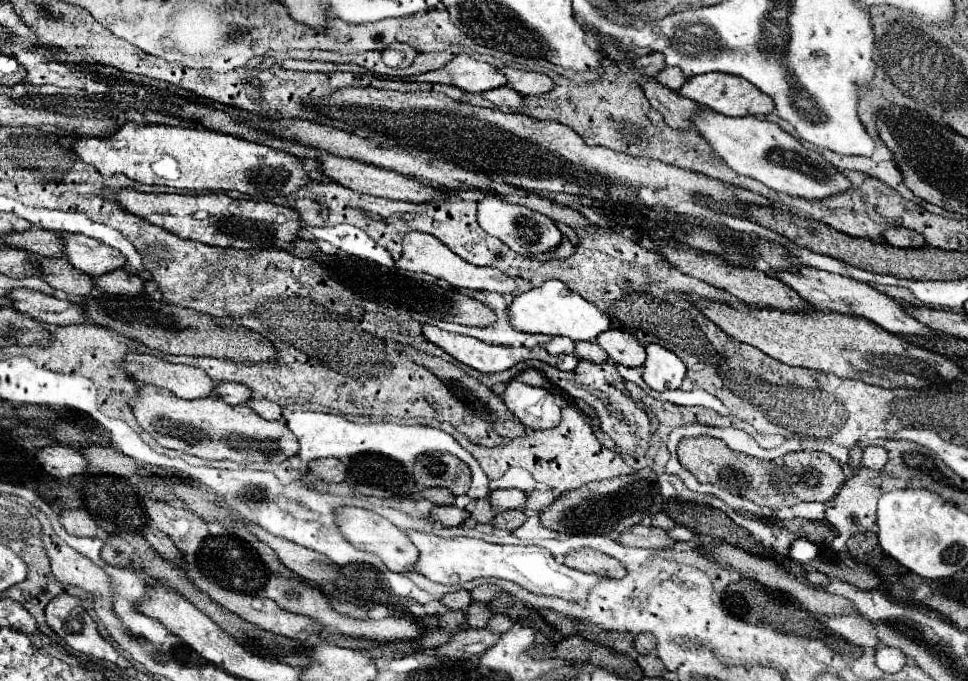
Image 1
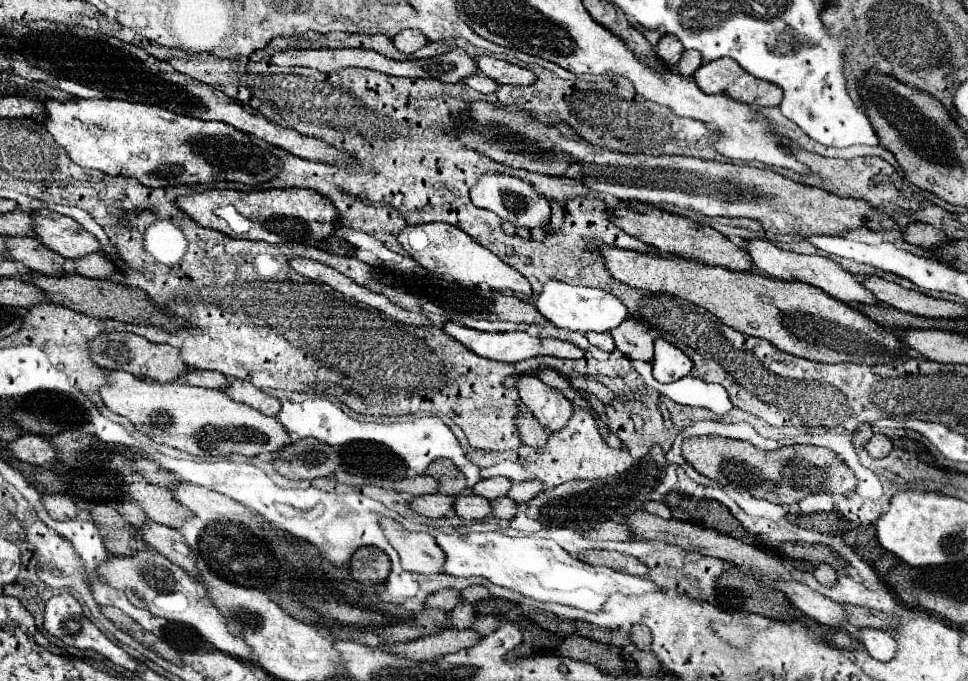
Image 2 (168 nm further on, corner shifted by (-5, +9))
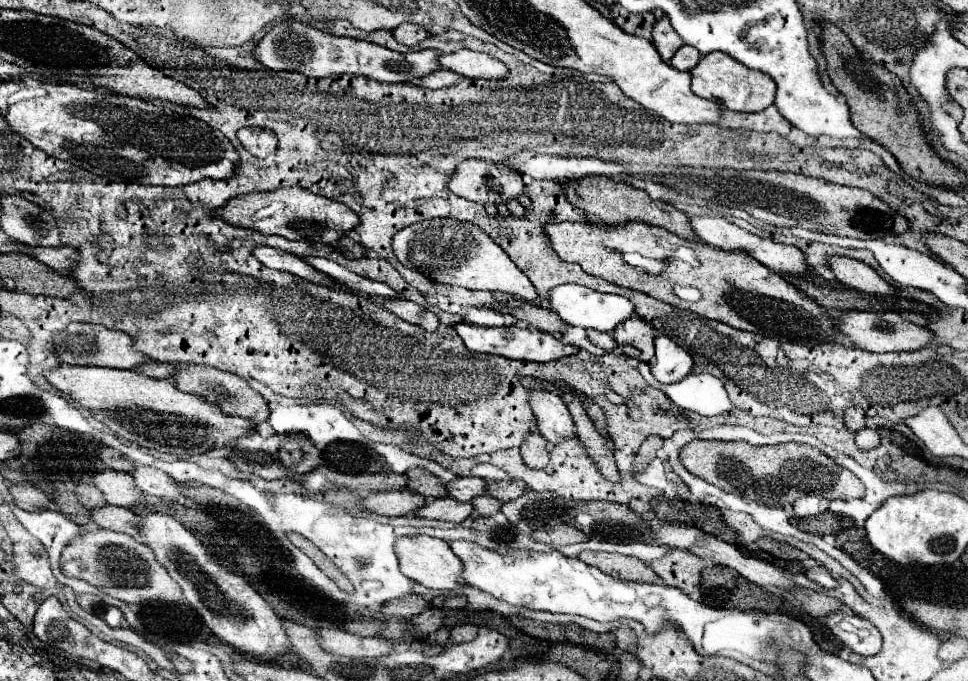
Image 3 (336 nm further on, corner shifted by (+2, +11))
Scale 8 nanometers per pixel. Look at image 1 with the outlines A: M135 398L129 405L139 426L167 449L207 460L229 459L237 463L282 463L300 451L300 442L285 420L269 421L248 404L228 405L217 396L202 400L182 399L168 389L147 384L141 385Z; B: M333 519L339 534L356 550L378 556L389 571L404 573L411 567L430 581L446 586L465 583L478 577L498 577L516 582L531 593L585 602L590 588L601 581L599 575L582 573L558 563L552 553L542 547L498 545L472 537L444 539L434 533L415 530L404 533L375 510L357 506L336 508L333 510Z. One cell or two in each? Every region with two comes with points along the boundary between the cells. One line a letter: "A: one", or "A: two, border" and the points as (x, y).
A: one
B: two, border (405, 532), (407, 538), (418, 551), (411, 567)

